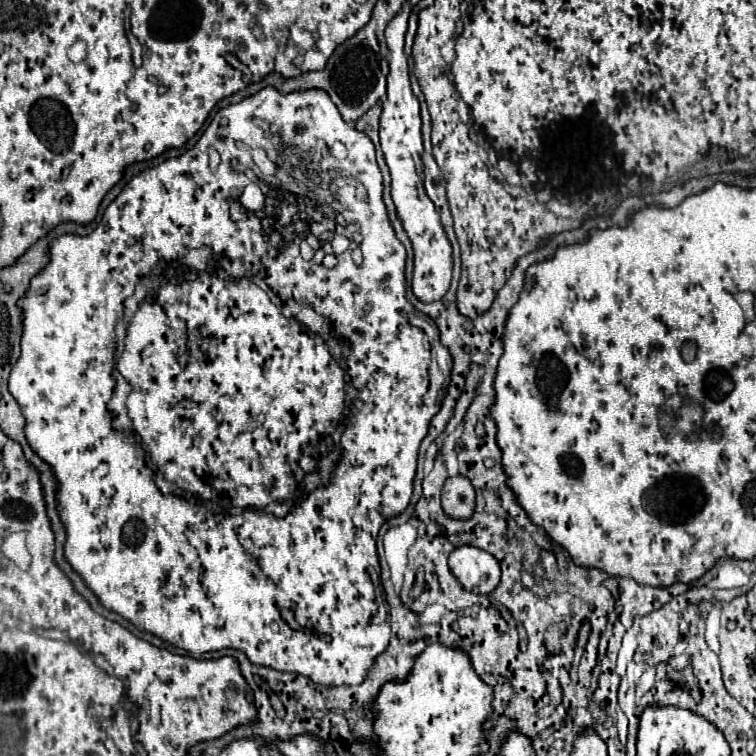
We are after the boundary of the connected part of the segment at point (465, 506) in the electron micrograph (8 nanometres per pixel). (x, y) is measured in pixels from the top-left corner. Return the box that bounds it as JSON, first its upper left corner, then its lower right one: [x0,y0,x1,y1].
[441,476,475,520]

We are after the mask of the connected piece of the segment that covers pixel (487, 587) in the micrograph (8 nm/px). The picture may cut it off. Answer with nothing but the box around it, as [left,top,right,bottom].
[449,546,501,594]

